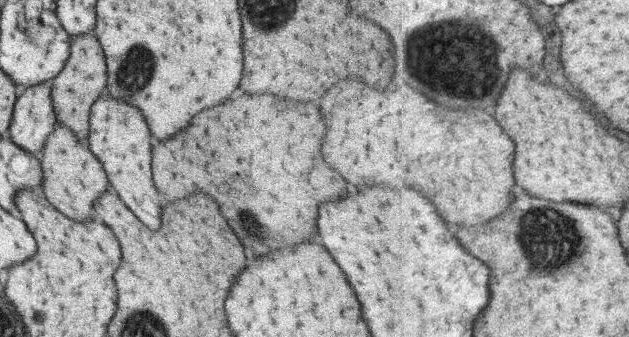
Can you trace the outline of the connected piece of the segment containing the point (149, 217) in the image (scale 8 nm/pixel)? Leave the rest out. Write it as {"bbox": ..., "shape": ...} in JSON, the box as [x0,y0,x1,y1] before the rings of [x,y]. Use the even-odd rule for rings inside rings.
{"bbox":[88,98,162,230],"shape":[[[100,98],[98,102],[94,102],[90,116],[88,144],[94,156],[102,163],[104,172],[108,174],[112,188],[118,192],[120,200],[142,220],[142,224],[158,230],[162,226],[162,206],[152,182],[152,136],[146,120],[134,106],[126,106],[112,98]]]}

